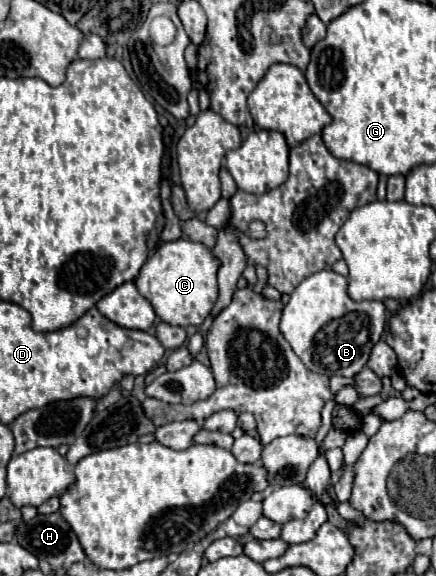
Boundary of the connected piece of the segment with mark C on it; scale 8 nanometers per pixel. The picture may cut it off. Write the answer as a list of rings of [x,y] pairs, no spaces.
[[[192,239],[166,241],[144,263],[138,279],[138,291],[152,303],[156,315],[170,325],[200,325],[212,311],[218,299],[218,269],[220,261],[214,253]]]

